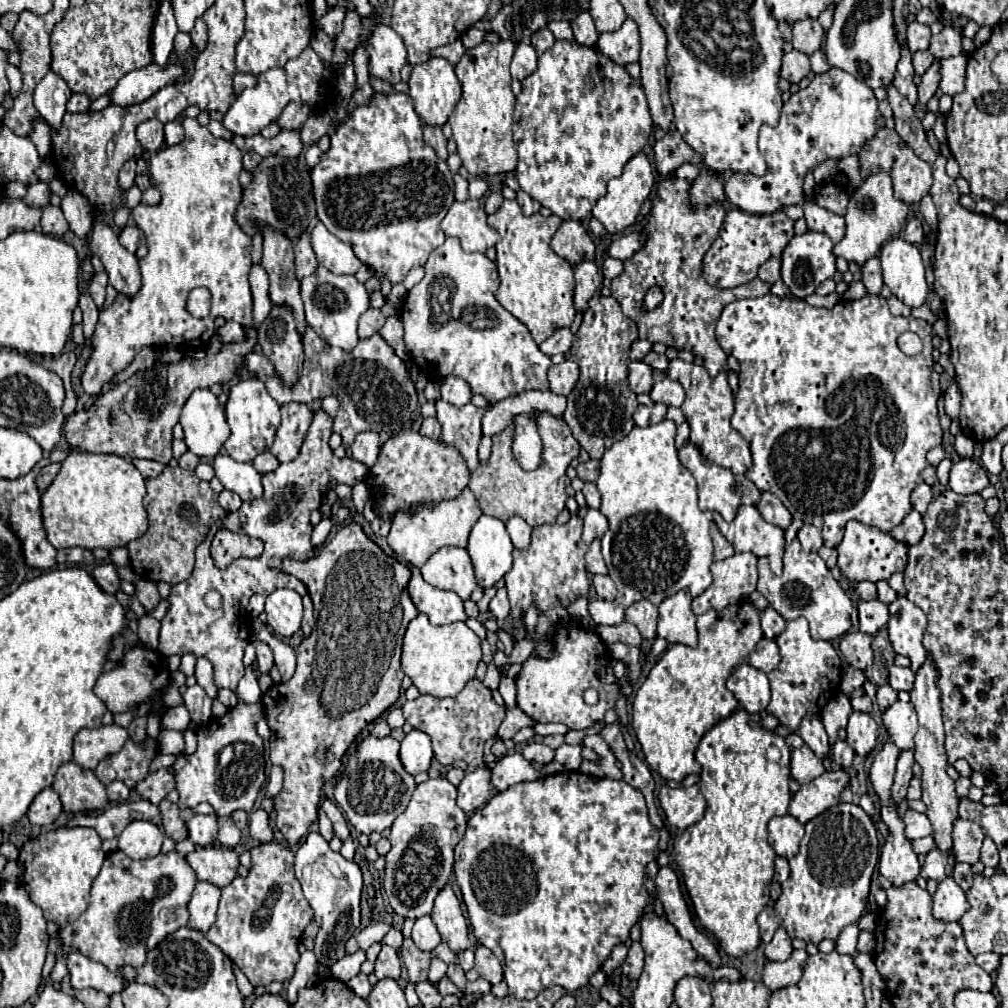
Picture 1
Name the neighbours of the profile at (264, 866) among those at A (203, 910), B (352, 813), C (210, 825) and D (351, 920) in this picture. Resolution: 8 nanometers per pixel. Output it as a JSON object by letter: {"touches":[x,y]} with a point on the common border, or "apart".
{"A":{"touches":[216,912]},"B":"apart","C":"apart","D":{"touches":[301,886]}}

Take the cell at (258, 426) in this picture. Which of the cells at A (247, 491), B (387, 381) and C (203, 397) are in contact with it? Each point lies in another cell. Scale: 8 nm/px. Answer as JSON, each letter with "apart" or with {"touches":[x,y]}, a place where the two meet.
{"A":{"touches":[234,458]},"B":{"touches":[266,388]},"C":{"touches":[228,427]}}

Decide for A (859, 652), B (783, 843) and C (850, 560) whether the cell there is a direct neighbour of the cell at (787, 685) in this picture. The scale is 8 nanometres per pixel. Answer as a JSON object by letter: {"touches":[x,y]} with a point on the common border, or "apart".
{"A":{"touches":[839,653]},"B":"apart","C":"apart"}

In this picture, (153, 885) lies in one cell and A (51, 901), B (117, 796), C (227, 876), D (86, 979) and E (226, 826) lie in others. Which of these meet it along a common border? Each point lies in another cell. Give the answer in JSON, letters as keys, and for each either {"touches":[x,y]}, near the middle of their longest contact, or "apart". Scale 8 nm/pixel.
{"A":{"touches":[89,893]},"B":"apart","C":{"touches":[191,867]},"D":{"touches":[99,962]},"E":"apart"}

